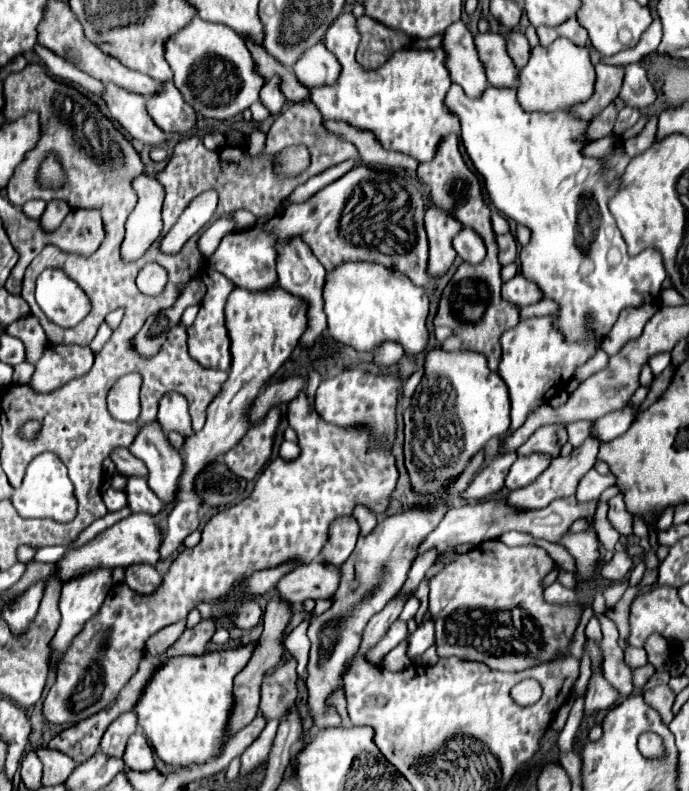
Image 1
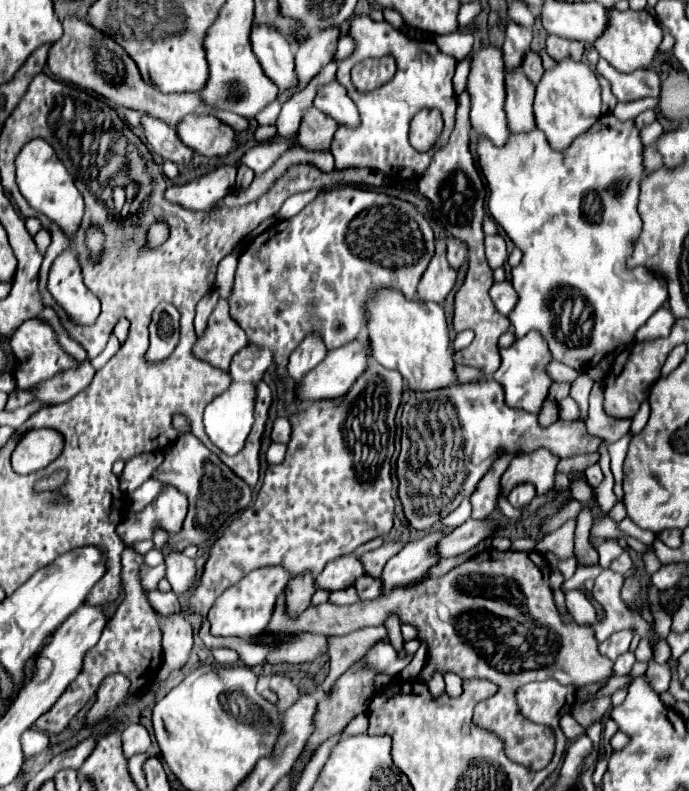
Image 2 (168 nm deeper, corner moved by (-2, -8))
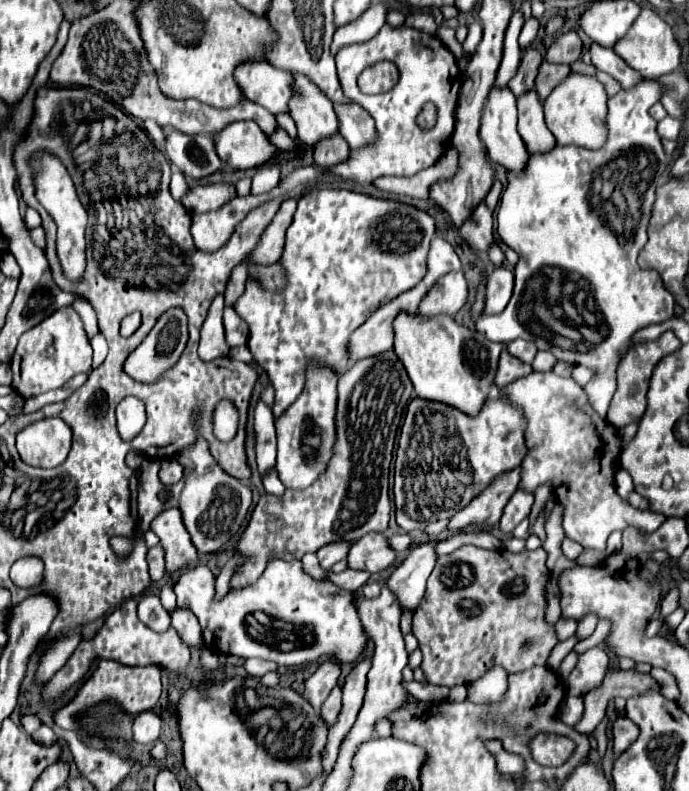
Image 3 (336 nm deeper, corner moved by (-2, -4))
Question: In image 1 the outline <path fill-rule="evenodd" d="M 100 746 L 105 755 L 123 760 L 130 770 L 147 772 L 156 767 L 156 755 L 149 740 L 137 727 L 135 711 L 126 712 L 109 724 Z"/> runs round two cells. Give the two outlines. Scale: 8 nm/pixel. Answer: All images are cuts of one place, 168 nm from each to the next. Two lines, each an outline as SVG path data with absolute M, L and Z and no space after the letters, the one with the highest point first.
M135 711L120 715L119 719L109 724L107 732L103 734L101 749L111 758L122 759L126 751L128 740L137 732L137 715Z
M137 729L135 735L128 740L126 751L121 760L126 763L130 770L147 772L155 769L155 753L149 740L146 739L141 729Z

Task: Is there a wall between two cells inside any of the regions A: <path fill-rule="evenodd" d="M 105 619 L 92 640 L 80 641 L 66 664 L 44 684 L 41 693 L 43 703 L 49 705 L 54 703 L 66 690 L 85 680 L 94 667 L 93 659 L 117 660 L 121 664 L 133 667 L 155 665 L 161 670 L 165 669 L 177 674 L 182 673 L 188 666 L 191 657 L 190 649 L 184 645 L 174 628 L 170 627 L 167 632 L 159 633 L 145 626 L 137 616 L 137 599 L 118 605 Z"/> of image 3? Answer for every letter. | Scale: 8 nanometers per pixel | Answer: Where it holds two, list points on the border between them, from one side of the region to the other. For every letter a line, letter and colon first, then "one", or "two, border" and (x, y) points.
A: one

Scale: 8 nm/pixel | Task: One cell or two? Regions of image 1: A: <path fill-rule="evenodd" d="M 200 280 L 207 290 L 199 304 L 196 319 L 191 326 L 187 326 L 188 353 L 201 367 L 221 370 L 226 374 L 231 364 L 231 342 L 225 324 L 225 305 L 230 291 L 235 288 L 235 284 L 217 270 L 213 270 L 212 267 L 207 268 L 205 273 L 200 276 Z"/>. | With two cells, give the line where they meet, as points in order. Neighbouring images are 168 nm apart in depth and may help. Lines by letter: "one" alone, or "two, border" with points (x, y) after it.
A: one

